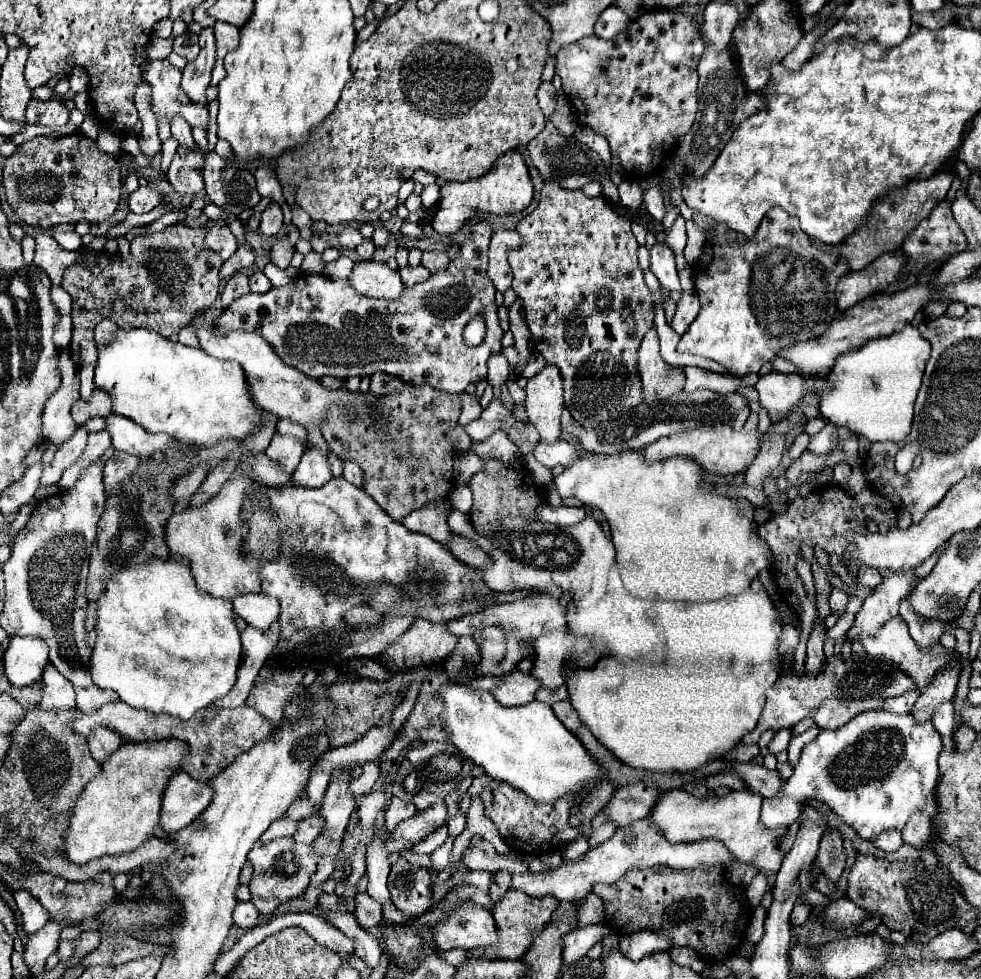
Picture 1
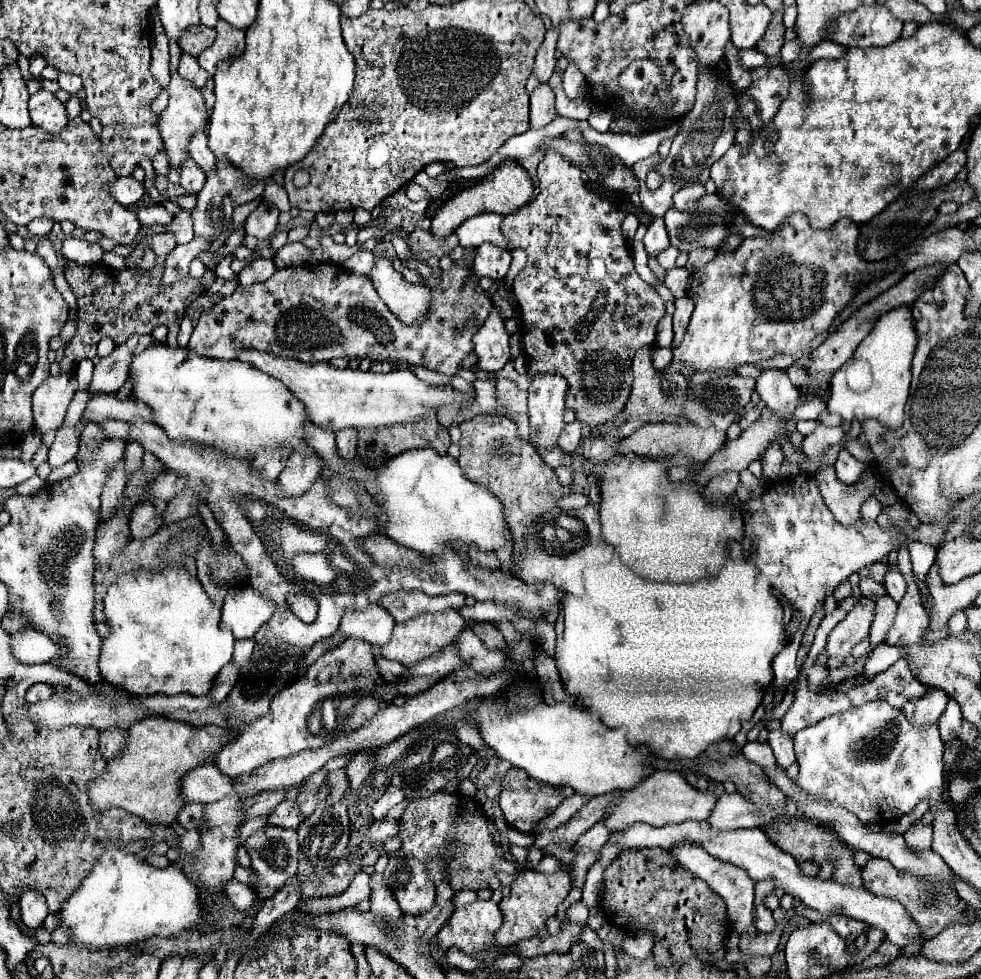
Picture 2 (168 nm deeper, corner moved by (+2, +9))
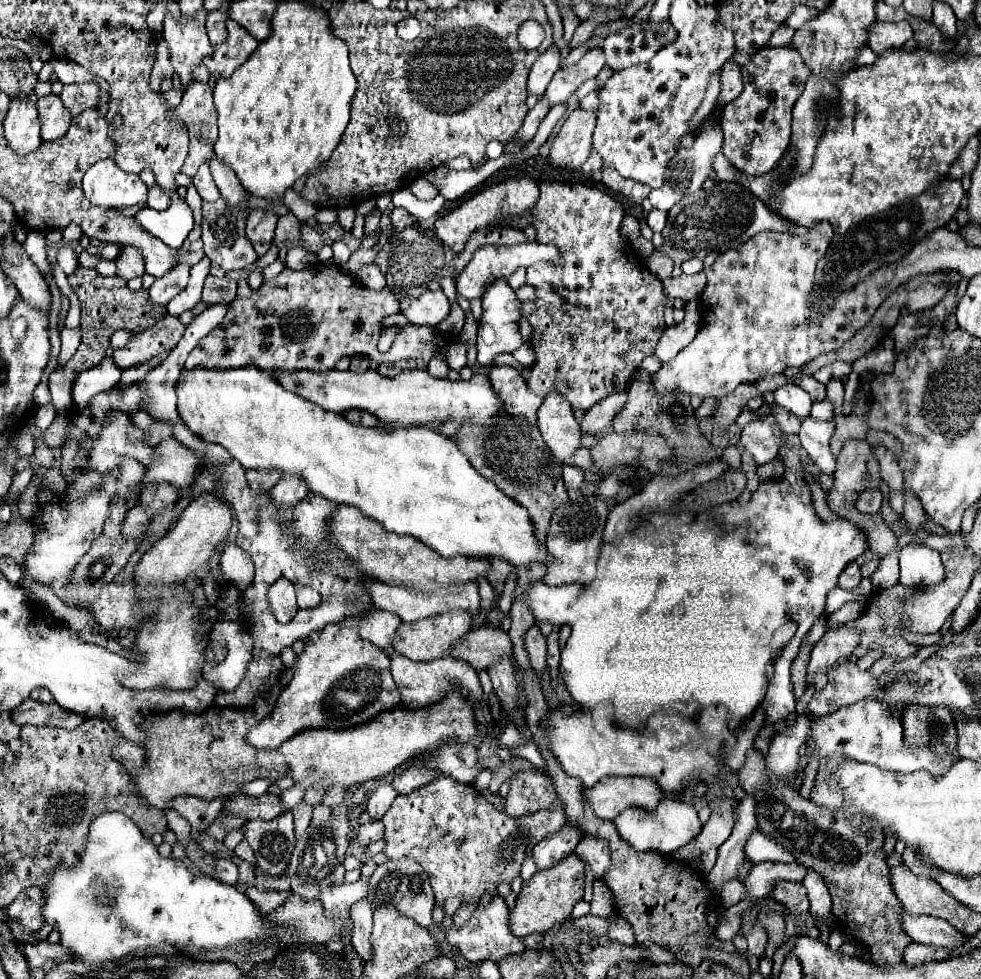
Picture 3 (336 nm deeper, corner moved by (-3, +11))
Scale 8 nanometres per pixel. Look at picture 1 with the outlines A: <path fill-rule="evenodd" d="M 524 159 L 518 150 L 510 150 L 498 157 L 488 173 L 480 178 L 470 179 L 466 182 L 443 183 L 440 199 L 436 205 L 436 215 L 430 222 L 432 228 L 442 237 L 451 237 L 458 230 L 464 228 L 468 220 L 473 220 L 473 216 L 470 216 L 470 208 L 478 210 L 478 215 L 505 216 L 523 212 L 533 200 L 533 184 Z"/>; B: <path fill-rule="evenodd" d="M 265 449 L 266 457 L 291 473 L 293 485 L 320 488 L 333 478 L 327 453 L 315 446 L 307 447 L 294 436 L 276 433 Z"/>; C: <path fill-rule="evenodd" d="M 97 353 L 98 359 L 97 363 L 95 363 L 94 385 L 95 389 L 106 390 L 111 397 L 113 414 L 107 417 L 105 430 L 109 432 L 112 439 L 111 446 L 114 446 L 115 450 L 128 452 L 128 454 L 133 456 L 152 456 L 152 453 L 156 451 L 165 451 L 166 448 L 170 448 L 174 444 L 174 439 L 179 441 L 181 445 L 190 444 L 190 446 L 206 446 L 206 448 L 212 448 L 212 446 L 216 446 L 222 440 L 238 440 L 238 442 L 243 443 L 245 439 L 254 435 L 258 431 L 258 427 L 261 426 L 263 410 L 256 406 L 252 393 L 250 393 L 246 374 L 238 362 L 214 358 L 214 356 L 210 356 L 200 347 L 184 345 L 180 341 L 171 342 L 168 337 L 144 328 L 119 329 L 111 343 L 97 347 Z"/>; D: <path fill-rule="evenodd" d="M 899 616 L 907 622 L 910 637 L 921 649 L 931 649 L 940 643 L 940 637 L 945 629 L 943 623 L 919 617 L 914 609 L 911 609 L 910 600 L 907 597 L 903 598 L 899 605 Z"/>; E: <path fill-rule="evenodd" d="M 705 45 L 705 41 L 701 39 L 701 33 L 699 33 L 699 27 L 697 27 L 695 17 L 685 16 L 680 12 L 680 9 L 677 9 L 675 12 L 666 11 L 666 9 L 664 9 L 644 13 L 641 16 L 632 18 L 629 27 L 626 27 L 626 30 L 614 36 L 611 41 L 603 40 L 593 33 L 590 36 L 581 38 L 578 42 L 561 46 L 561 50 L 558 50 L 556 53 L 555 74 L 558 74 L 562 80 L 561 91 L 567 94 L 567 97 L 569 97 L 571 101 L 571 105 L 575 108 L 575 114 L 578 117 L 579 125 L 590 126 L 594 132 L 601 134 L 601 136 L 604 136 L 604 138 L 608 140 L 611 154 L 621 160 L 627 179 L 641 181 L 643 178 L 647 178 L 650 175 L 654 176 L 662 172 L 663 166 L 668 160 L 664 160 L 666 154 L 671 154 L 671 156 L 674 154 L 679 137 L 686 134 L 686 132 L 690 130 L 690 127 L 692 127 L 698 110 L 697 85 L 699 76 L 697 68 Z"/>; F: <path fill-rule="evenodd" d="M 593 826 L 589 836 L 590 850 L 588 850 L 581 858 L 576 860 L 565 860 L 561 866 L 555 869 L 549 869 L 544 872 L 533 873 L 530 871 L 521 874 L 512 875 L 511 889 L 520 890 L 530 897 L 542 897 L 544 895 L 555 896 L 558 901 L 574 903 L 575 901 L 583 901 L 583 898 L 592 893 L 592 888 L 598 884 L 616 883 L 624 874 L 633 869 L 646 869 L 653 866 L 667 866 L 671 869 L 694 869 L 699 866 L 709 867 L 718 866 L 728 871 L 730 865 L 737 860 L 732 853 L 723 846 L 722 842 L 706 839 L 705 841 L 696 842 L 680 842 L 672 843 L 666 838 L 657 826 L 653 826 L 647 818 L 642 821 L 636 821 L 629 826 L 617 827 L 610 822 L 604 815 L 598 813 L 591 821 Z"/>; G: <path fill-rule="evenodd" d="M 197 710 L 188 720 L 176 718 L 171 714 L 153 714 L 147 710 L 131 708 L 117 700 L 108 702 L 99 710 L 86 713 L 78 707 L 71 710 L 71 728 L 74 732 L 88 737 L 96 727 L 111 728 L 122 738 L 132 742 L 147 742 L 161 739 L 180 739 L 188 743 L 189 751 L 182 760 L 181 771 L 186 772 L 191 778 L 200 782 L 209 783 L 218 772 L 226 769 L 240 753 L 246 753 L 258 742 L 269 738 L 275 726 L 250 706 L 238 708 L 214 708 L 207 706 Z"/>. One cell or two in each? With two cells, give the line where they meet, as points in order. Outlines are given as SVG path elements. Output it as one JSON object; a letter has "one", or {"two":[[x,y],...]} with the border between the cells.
{"A":"one","B":{"two":[[307,447],[301,454],[299,462],[292,473]]},"C":{"two":[[113,413],[128,417],[147,431],[152,433],[162,432],[175,438]]},"D":"one","E":"one","F":{"two":[[617,827],[613,834],[605,841],[590,847]]},"G":"one"}

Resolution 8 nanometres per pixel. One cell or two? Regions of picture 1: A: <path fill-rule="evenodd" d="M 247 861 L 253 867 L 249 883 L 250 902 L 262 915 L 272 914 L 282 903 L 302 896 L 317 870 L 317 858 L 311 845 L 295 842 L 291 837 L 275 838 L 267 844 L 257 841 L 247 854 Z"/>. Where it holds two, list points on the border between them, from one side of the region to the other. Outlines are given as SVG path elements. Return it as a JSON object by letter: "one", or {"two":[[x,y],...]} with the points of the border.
{"A":"one"}

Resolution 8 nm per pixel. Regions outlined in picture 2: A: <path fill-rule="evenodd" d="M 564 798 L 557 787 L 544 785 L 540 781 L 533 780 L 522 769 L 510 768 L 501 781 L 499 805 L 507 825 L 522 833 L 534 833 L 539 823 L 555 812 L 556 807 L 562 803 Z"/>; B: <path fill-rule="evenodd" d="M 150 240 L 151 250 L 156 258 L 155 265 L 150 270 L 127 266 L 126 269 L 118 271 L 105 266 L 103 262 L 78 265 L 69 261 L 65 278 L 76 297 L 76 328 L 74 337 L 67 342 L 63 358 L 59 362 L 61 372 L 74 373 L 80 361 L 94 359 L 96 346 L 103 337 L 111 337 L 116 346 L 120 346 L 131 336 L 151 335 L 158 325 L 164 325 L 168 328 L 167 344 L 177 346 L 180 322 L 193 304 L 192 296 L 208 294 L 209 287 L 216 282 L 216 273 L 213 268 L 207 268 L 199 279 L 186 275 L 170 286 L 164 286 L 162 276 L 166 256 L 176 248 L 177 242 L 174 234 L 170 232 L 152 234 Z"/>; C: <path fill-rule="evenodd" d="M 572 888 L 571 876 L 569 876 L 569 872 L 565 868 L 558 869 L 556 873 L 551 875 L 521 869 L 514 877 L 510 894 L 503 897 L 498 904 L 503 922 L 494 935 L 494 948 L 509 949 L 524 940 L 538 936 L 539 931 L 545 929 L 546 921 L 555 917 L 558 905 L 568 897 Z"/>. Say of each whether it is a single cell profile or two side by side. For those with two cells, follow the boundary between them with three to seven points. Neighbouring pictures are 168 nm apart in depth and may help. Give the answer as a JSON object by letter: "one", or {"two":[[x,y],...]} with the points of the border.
{"A":"one","B":"one","C":"one"}

